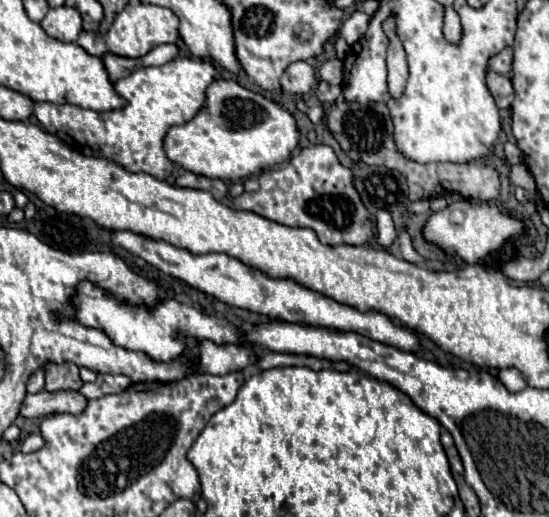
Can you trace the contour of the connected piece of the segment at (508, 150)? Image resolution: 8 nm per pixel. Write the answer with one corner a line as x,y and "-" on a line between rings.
507,142
504,145
505,157
509,164
517,165
523,161
523,154
515,143

